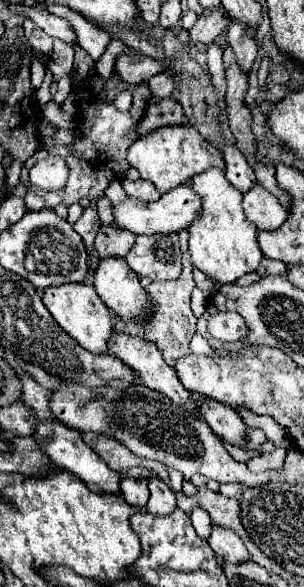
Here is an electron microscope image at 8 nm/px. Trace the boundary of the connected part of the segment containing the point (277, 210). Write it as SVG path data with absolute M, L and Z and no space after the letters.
M260 185L244 193L242 207L248 221L264 231L278 229L288 219L288 209L284 209L284 205L276 199L276 195L264 191L264 187Z

